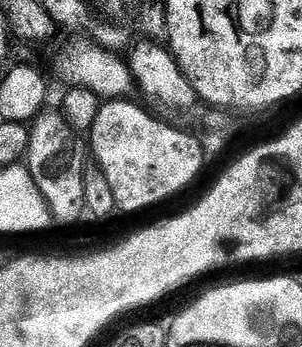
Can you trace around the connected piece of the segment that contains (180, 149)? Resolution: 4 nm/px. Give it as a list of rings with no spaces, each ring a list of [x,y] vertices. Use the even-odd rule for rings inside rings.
[[[110,100],[105,103],[99,109],[98,115],[95,118],[95,122],[92,126],[89,127],[88,133],[90,133],[90,142],[88,138],[88,146],[92,151],[92,156],[96,159],[96,164],[100,167],[104,173],[106,173],[108,183],[112,186],[113,195],[115,197],[115,204],[117,209],[123,214],[138,214],[141,210],[150,210],[153,206],[158,206],[161,202],[166,202],[169,198],[174,198],[177,196],[181,190],[186,190],[198,177],[202,174],[202,165],[206,162],[206,154],[202,151],[202,146],[193,138],[190,134],[185,134],[182,130],[173,130],[170,126],[165,126],[158,118],[153,118],[148,111],[145,110],[142,106],[137,106],[136,103],[132,102],[133,100]]]

